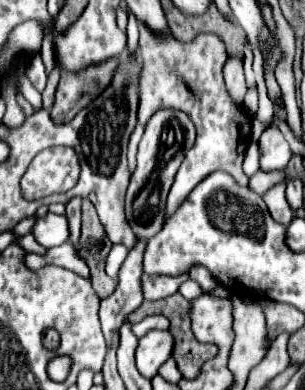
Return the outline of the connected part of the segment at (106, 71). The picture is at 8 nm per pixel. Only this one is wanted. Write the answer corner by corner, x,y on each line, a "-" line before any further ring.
111,58
79,72
63,72
55,92
55,102
49,112
51,120
55,124
69,122
81,108
95,100
97,94
109,86
117,64
119,60

